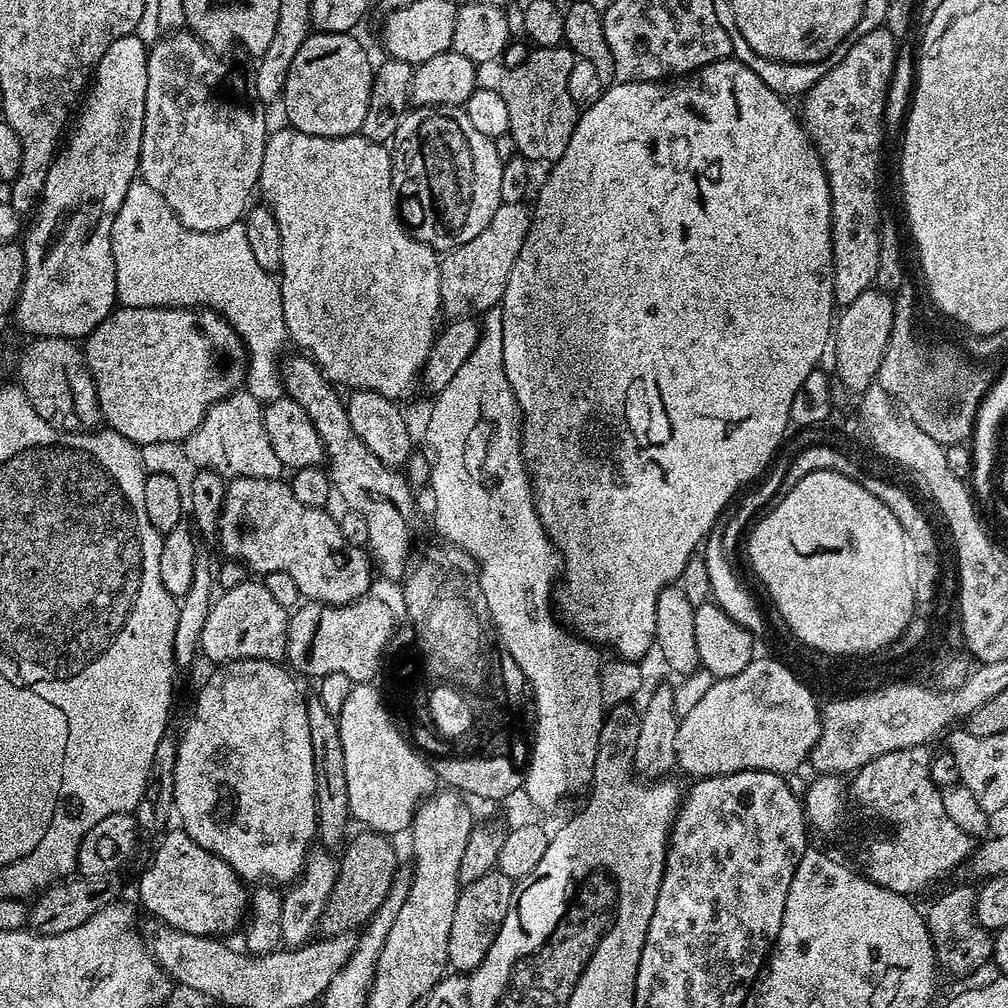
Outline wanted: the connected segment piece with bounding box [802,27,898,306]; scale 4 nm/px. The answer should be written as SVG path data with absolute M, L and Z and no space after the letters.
M886 27L878 30L870 30L870 34L862 34L851 45L853 48L837 62L833 68L829 67L824 76L809 92L804 93L802 103L804 103L804 116L802 112L802 123L808 139L816 147L816 153L820 156L822 166L826 170L826 178L830 186L830 198L832 199L832 273L834 274L834 296L836 303L845 306L854 302L858 294L862 294L866 289L873 287L878 274L878 254L879 254L879 232L882 206L880 206L880 147L884 144L884 107L888 104L888 87L892 84L892 75L896 72L896 46L898 39Z

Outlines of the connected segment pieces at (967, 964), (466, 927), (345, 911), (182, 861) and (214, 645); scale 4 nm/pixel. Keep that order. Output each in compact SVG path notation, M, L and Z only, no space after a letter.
M952 888L945 896L940 896L926 908L928 932L932 935L932 944L936 947L936 962L941 969L964 976L994 956L994 936L989 929L976 921L976 894L973 888Z
M498 871L486 874L486 878L478 878L478 882L461 887L454 918L450 922L448 947L448 963L457 973L471 972L484 960L498 930L504 925L508 909L512 907L513 895L514 881Z
M360 830L356 837L347 841L343 849L344 857L339 857L339 868L337 870L337 881L330 890L329 900L322 910L319 920L319 931L324 936L336 936L340 932L364 926L378 910L390 891L391 883L394 881L395 872L398 867L396 852L387 835L371 830Z
M182 830L165 831L159 837L160 845L152 856L152 865L140 876L140 900L148 912L153 912L160 919L161 925L177 928L179 932L195 936L219 937L220 932L232 932L241 927L240 915L245 915L250 904L250 892L245 881L220 856L207 852L194 838L190 838Z
M249 578L243 584L234 586L233 589L223 590L213 599L212 607L208 610L206 626L202 626L200 635L200 649L202 656L213 660L213 665L227 664L230 660L255 660L283 661L288 655L288 622L290 619L289 609L278 606L270 598L270 590L262 582L254 582Z

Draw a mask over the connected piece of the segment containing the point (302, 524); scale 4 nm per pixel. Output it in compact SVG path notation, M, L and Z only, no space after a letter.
M239 476L237 480L227 481L228 489L224 495L224 508L220 512L218 525L218 544L224 547L224 556L233 561L240 561L252 574L290 574L290 578L298 582L301 597L325 606L354 604L369 595L372 572L374 576L374 564L369 553L361 545L352 544L346 539L337 517L332 517L324 508L311 508L298 502L291 487L282 481L280 478L267 480L249 476Z

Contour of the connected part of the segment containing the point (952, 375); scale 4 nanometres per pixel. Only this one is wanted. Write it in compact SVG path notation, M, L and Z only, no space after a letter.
M900 306L896 310L896 322L892 327L892 340L888 343L884 365L878 370L875 383L880 384L908 419L915 422L918 430L930 434L934 442L945 446L964 444L967 436L969 439L973 435L976 411L994 379L994 372L990 369L979 368L971 364L976 362L968 360L963 360L952 348L927 344L916 333L911 310Z

